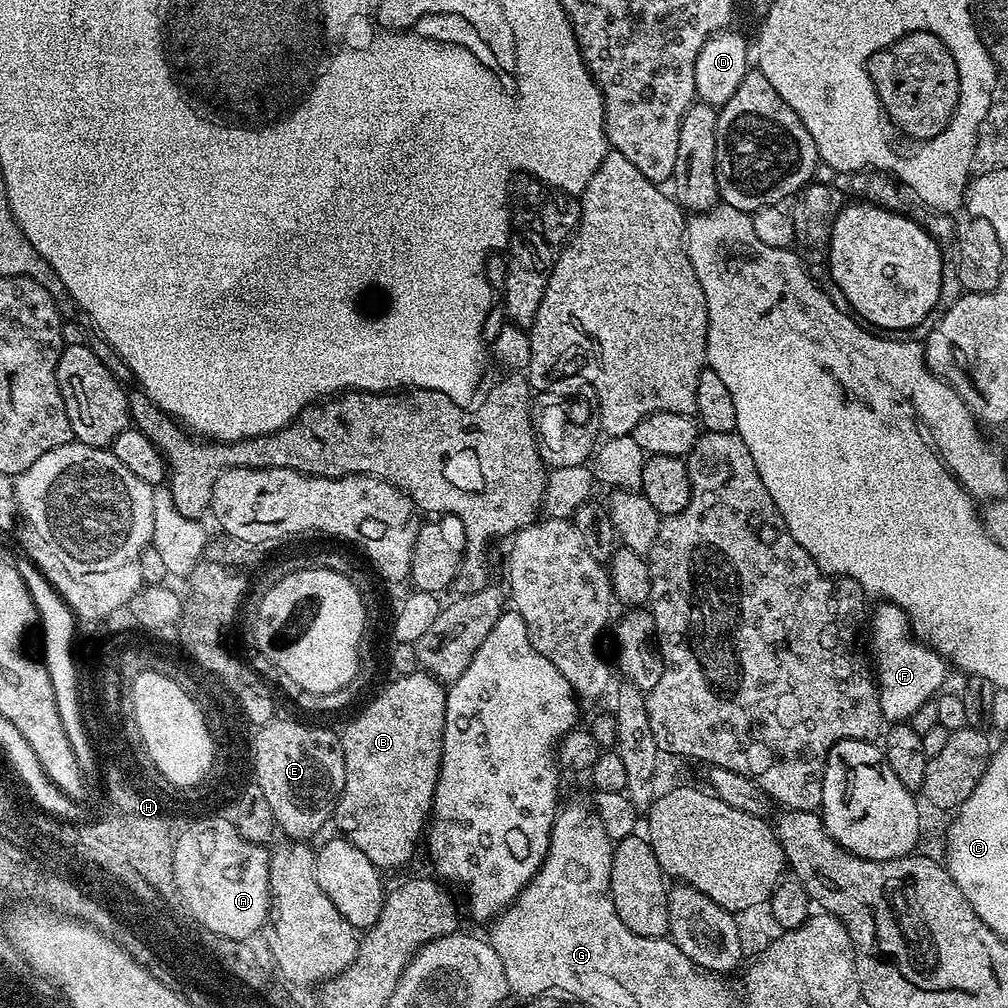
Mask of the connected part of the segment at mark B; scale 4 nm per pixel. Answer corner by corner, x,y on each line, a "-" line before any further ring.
418,670
414,674
410,674
408,678
399,679
399,683
392,685
388,692
381,696
380,700
373,701
369,699
363,705
362,710
365,716
353,724
347,732
340,736
340,745
342,746
342,754
346,762
346,782
342,786
342,794
340,801
336,803
334,813
334,824
340,827
339,835
345,840
349,840
354,846
358,846
358,850
362,850
362,854
366,854
366,858
370,858
370,862
375,868
387,870
387,868
400,868
403,864
408,863
412,855
416,852
416,843
421,843
422,837
426,832
426,825
432,815
432,799
436,793
436,783
440,777
440,759
442,758
442,734
444,733
444,719
446,718
446,698
448,693
445,685
439,680
435,680
423,670

